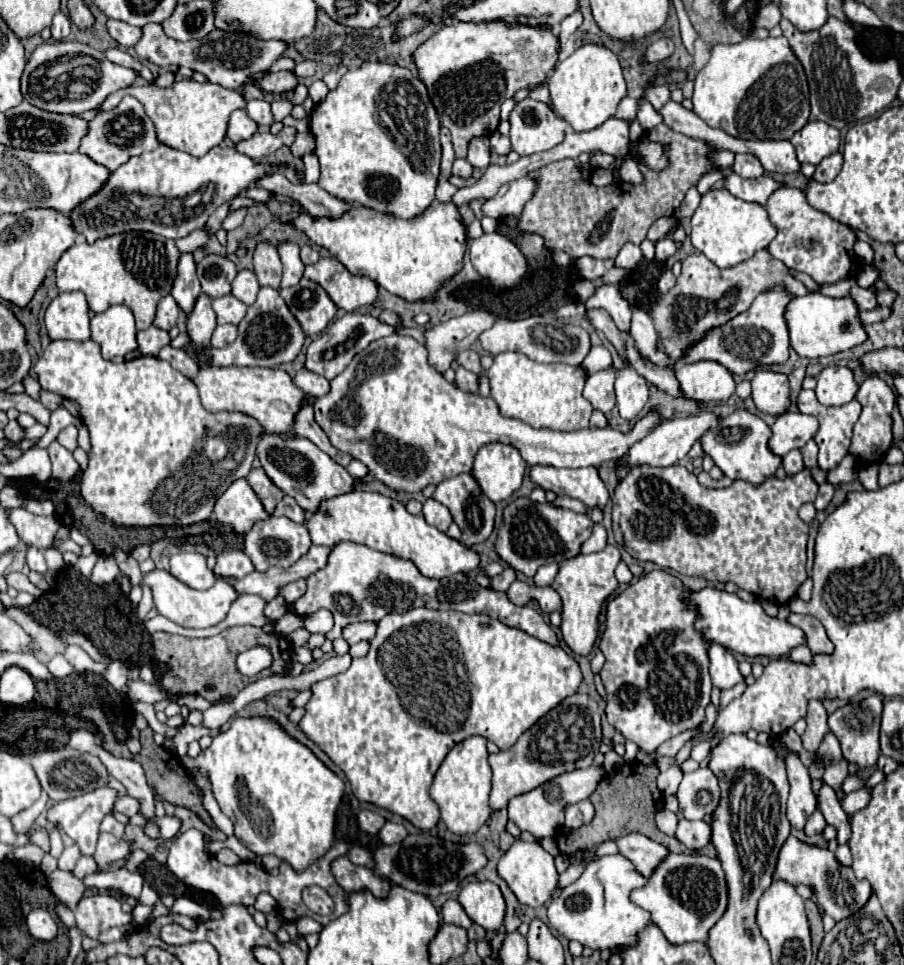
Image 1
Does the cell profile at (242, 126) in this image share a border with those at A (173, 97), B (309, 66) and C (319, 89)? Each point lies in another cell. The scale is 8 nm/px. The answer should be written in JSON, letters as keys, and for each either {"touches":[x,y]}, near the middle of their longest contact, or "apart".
{"A":{"touches":[229,119]},"B":"apart","C":"apart"}

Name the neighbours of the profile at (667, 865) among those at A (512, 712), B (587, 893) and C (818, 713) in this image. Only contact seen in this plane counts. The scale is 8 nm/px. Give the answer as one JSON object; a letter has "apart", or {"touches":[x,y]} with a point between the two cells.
{"A":"apart","B":{"touches":[636,904]},"C":"apart"}

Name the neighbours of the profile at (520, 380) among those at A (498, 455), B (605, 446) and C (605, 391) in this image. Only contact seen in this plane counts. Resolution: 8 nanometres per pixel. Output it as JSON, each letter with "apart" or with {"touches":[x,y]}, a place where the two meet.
{"A":"apart","B":{"touches":[531,425]},"C":{"touches":[584,396]}}

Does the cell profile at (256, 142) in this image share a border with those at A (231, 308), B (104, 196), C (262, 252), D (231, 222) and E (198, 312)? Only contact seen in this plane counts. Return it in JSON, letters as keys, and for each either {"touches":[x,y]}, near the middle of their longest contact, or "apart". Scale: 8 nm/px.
{"A":"apart","B":{"touches":[246,155]},"C":"apart","D":"apart","E":"apart"}

